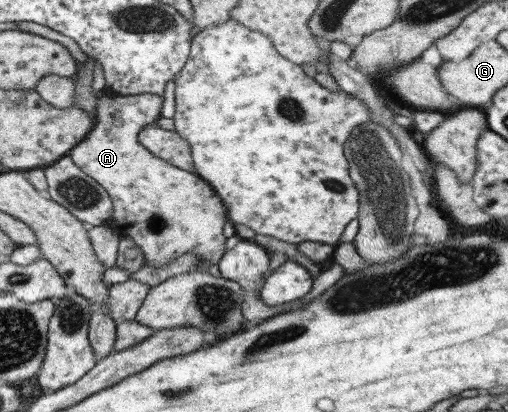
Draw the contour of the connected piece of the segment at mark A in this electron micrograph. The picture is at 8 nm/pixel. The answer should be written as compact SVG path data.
M104 93L95 104L92 129L67 157L104 188L111 201L111 229L140 248L145 265L160 267L183 253L193 253L201 261L200 271L204 271L218 263L225 252L222 227L227 221L227 209L204 180L154 157L138 142L138 133L161 116L162 101L158 95L106 97Z

